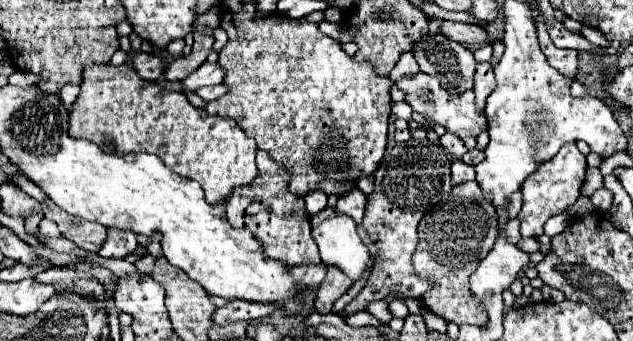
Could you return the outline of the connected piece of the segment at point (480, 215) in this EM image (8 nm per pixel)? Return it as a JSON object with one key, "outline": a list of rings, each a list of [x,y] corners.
{"outline":[[[477,181],[455,185],[451,193],[445,195],[445,201],[429,209],[419,223],[419,245],[413,253],[413,267],[417,269],[417,275],[437,279],[437,285],[423,295],[421,303],[447,323],[487,323],[481,303],[477,303],[469,291],[469,275],[473,273],[473,267],[477,267],[477,263],[481,263],[481,259],[489,253],[495,237],[497,217],[489,199],[481,195]]]}

